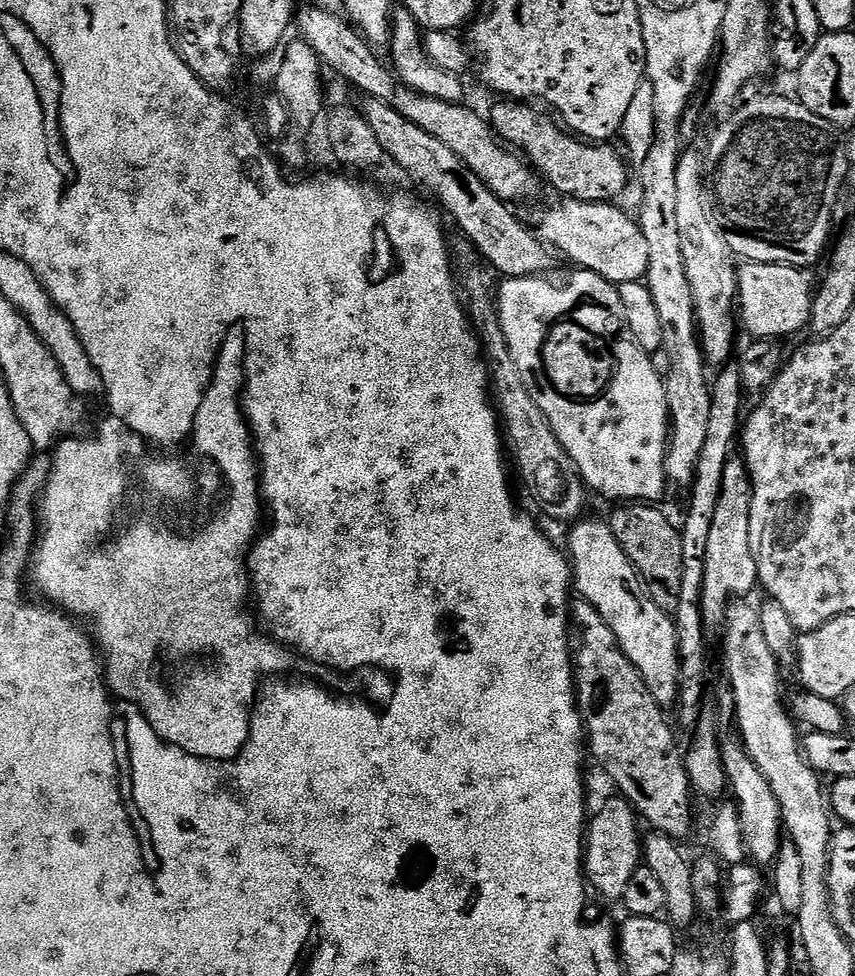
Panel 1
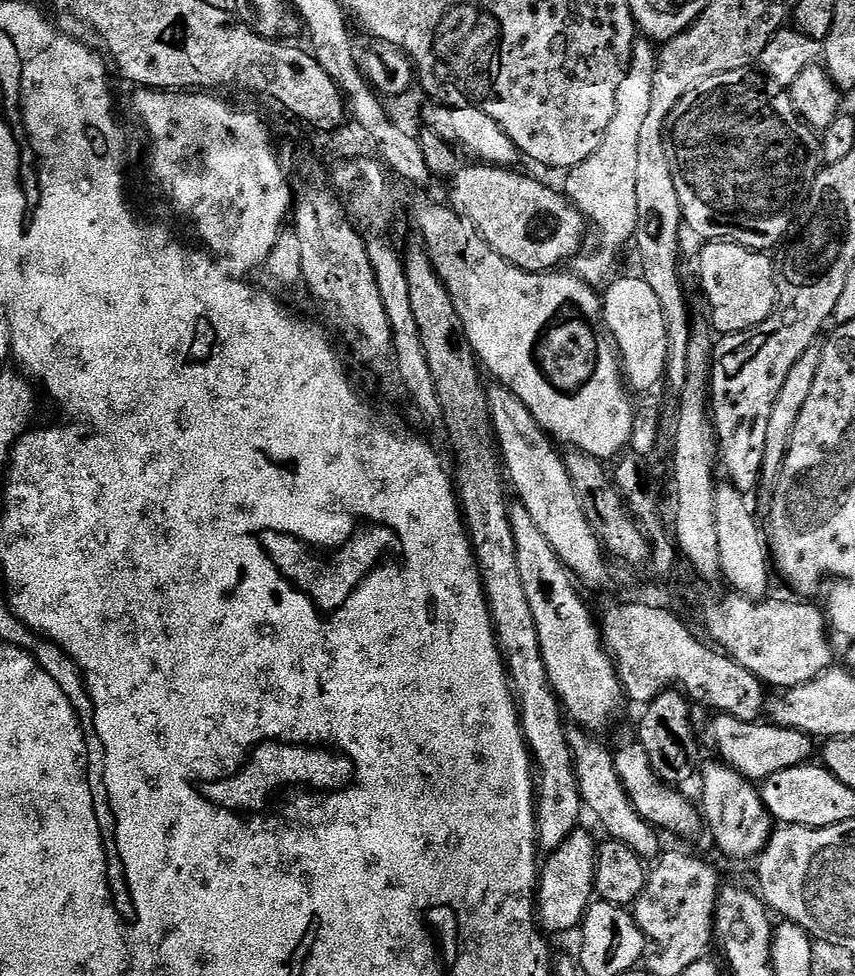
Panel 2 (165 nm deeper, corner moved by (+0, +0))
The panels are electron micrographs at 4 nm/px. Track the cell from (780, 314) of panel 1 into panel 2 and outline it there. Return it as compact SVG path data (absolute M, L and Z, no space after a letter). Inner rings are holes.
M705 243L698 256L698 276L710 306L711 325L721 335L736 335L756 328L772 316L777 294L774 264L765 253L751 252L737 244Z

